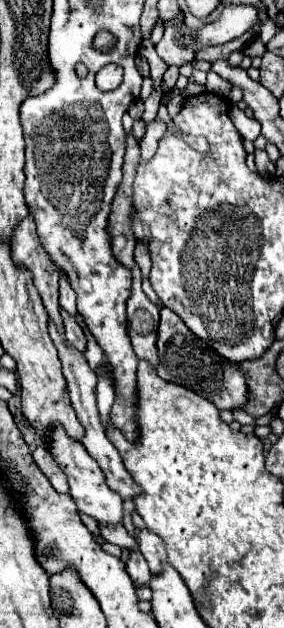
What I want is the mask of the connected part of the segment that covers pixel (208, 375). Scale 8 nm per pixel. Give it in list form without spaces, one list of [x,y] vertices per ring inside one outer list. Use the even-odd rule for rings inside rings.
[[[166,307],[160,313],[156,345],[158,345],[158,355],[160,355],[160,363],[156,371],[162,379],[178,383],[202,395],[204,399],[212,401],[218,409],[228,409],[228,411],[246,409],[250,389],[248,389],[248,377],[240,369],[240,363],[230,363],[228,359],[212,351],[212,347],[208,347],[204,341],[196,339],[196,335],[188,331],[184,321]]]

